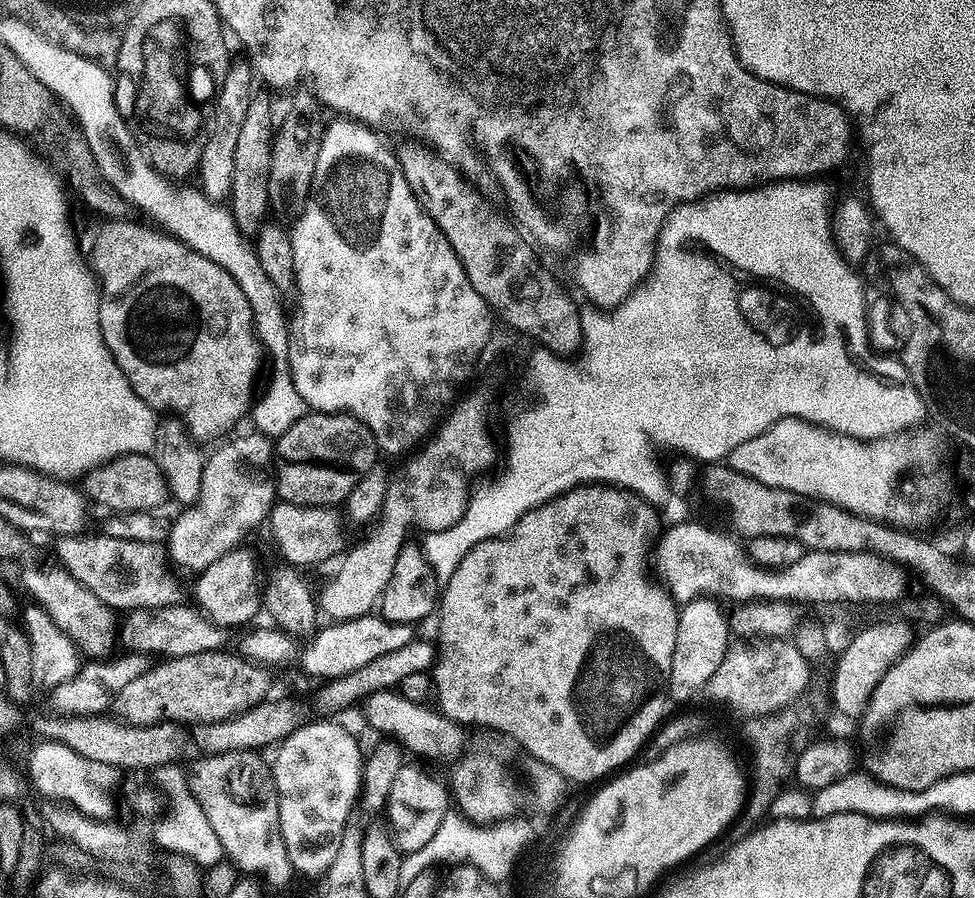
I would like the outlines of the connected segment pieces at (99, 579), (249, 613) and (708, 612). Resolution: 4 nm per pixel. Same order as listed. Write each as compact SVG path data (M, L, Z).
M103 534L88 536L62 536L55 541L56 556L59 567L65 568L68 573L86 590L98 594L102 602L106 602L113 610L131 610L134 608L165 608L181 603L185 599L184 588L180 580L175 576L173 565L170 563L168 549L164 544L154 542L125 542L122 538L110 538Z
M237 546L232 551L222 554L222 558L218 558L218 562L214 562L210 566L206 566L204 571L195 577L196 580L196 600L201 612L213 620L216 624L229 630L235 630L239 624L248 624L256 615L262 612L262 588L258 581L261 579L260 568L256 565L256 560L250 553L244 549L244 546Z
M712 598L687 601L680 608L678 638L674 638L674 658L670 662L668 695L673 701L688 700L705 691L707 680L722 664L723 656L730 647L730 620Z

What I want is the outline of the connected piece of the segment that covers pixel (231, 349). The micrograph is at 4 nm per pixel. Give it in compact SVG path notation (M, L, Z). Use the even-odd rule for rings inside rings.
M135 219L127 220L109 220L101 223L101 228L97 230L96 237L92 240L92 256L90 252L90 267L96 273L98 287L100 290L100 305L98 306L98 322L102 330L102 338L122 374L130 382L134 394L142 398L157 413L171 414L175 419L183 424L185 431L193 441L216 440L219 441L225 434L231 433L236 423L240 419L249 415L250 409L254 403L254 393L256 388L256 375L260 372L260 356L262 360L262 349L260 339L256 337L256 331L252 325L252 311L250 302L246 302L246 294L242 294L242 289L218 262L210 262L210 258L202 258L190 246L186 246L181 240L175 240L173 236L168 235L163 230L153 230L151 227L146 228L142 224L135 224Z

